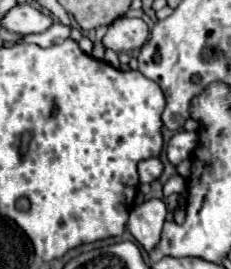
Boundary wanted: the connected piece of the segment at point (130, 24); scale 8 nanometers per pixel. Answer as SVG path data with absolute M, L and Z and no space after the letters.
M122 16L120 20L108 26L104 42L106 48L112 48L116 52L132 52L142 48L146 38L148 38L148 26L144 20Z

